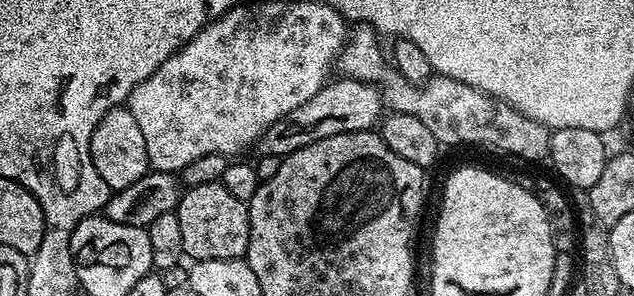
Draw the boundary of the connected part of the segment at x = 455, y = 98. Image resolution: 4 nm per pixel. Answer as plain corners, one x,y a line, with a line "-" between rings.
359,26
350,33
349,39
339,51
337,72
340,77
360,80
376,85
384,105
391,112
413,114
425,122
425,127
437,138
440,145
476,144
479,148
492,148
507,156
520,156
523,160
539,160
551,151
551,132
541,122
521,114
506,100
486,96
481,90
465,82
457,82
448,76
432,75
423,84
409,82
383,57
380,37
375,29

